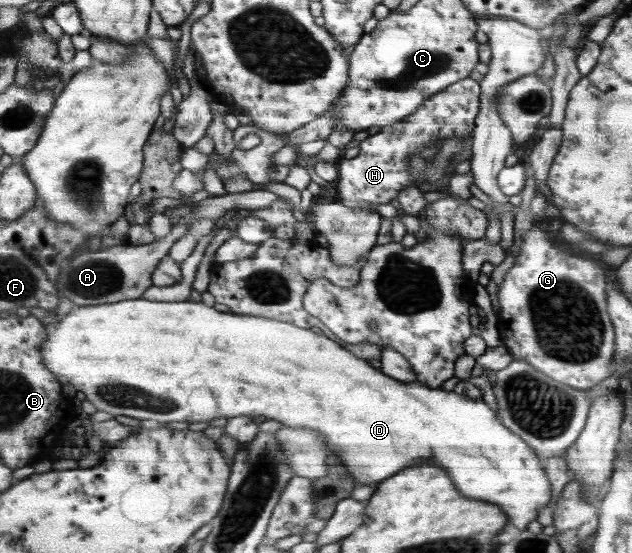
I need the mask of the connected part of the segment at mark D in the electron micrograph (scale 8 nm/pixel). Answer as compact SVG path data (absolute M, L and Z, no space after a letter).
M139 297L133 300L124 300L107 306L83 306L77 308L75 312L69 312L63 316L57 326L52 326L53 333L45 338L41 354L44 355L45 366L61 378L61 382L71 384L71 388L79 390L85 394L85 398L101 412L109 412L113 416L130 416L138 418L143 424L149 420L157 420L161 424L175 420L175 422L201 422L201 420L213 420L213 418L231 418L231 416L251 415L255 417L265 417L281 421L287 427L307 427L319 431L326 439L328 448L333 456L339 456L342 466L349 470L352 478L357 480L358 485L377 486L385 479L400 473L403 468L410 468L411 464L419 464L421 460L431 460L431 463L449 470L453 482L456 486L461 486L461 494L489 500L501 506L502 511L508 515L509 522L519 530L527 529L528 524L537 520L540 510L543 510L549 503L549 482L547 476L541 468L539 458L531 452L531 447L527 446L519 435L509 430L495 412L483 401L482 398L471 398L465 394L457 394L455 391L447 391L438 388L430 388L421 382L401 382L399 379L392 378L383 371L375 369L365 359L357 358L351 351L345 350L340 343L333 342L333 339L318 334L304 327L295 326L290 322L278 321L258 316L235 314L233 312L220 312L205 305L203 302L195 302L191 299L183 302L153 302Z

